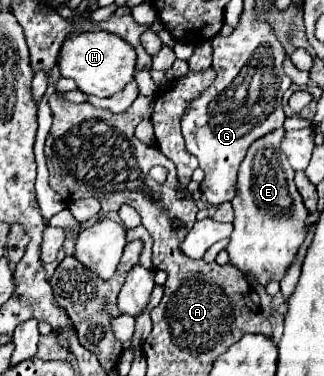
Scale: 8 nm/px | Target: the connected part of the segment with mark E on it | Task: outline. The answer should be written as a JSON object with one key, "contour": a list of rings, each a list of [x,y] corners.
{"contour":[[[276,129],[266,137],[256,139],[240,163],[234,207],[234,231],[226,247],[230,263],[236,265],[244,275],[250,273],[260,285],[276,279],[280,281],[296,257],[308,227],[306,227],[306,207],[294,185],[294,171],[280,147],[284,129]]]}

